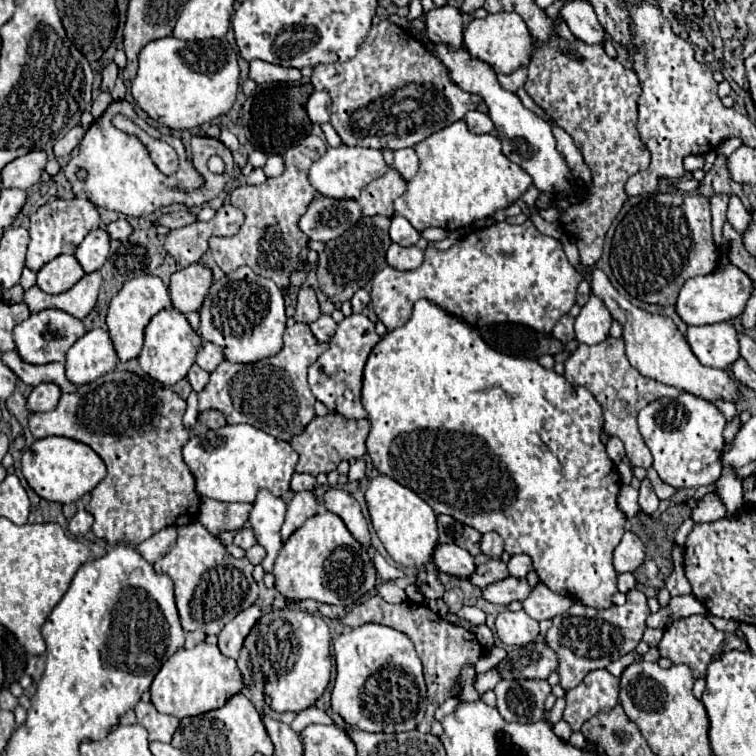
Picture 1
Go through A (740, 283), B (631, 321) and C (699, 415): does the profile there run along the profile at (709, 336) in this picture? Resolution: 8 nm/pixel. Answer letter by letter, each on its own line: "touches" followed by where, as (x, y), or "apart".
A: touches (709, 323)
B: touches (698, 358)
C: apart

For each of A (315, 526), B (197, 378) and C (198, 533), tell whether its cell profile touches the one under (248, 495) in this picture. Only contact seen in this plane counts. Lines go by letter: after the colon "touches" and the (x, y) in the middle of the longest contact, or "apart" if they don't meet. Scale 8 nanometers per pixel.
A: apart
B: apart
C: apart

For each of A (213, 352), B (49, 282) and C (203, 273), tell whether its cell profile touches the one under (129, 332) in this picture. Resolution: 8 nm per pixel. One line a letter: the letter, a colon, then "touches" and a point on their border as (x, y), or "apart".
A: apart
B: apart
C: touches (169, 295)

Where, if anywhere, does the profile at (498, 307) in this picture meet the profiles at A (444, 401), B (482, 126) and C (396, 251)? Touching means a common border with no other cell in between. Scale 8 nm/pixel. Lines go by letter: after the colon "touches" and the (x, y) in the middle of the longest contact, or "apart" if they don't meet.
A: touches (442, 309)
B: apart
C: touches (411, 269)

